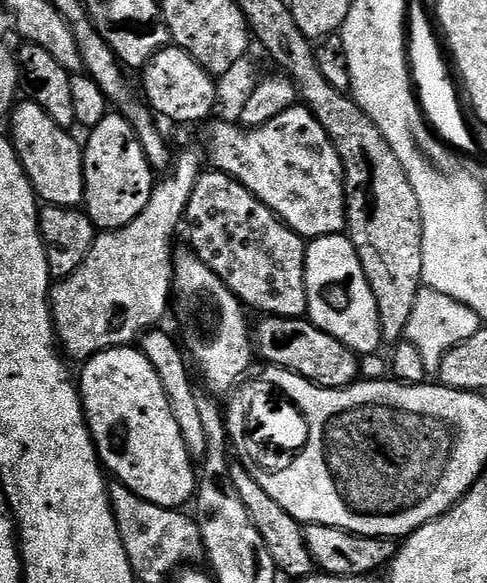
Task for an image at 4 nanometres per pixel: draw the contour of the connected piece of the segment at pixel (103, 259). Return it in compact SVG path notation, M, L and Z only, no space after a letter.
M187 148L174 157L167 177L160 179L151 191L151 200L137 214L133 222L118 230L103 230L98 233L81 266L72 276L66 276L52 287L51 317L55 320L55 335L62 351L72 361L86 362L92 356L107 348L122 348L131 346L142 337L144 332L150 332L163 320L163 315L169 312L173 300L173 285L175 282L175 265L171 256L171 235L175 227L180 227L186 217L189 198L193 194L193 186L197 186L197 178L205 171L205 156L195 148Z

